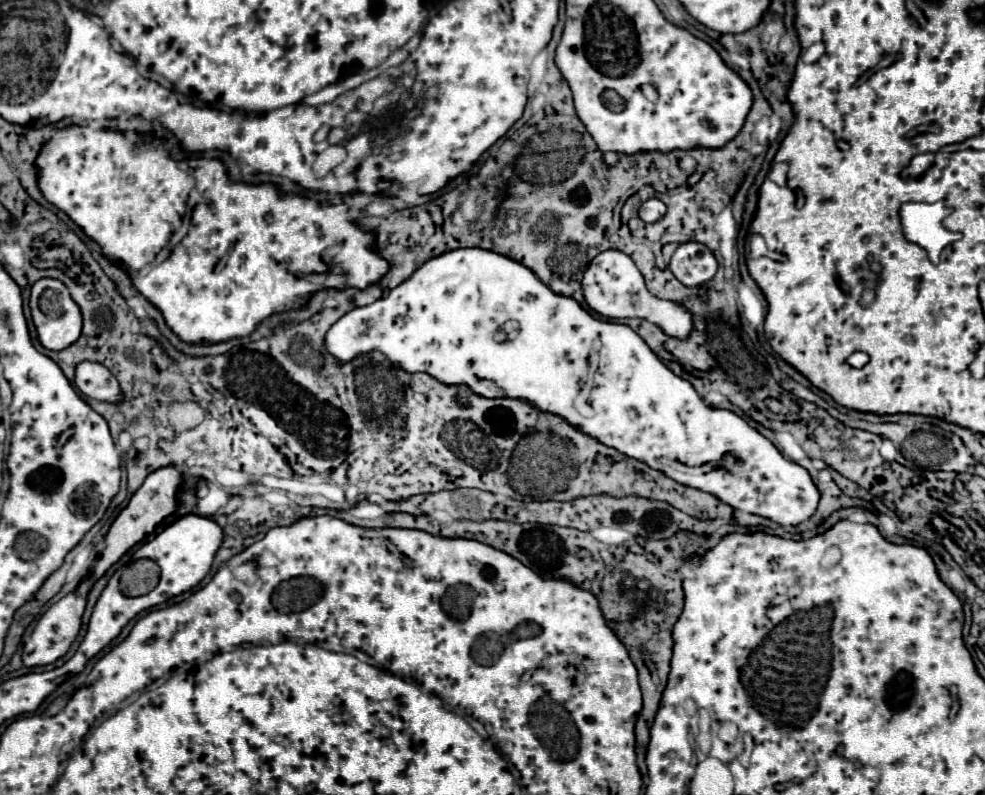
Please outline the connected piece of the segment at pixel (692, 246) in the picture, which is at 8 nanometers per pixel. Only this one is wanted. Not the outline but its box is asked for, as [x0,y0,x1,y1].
[669,243,717,287]

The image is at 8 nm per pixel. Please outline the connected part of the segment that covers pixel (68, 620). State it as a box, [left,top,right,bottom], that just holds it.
[23,591,85,667]

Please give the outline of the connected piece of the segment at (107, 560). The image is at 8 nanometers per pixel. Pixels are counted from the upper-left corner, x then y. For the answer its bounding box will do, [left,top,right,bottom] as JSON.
[89,467,181,581]

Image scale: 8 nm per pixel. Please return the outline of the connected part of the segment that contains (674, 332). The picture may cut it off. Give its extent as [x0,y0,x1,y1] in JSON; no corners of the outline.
[583,251,691,339]

